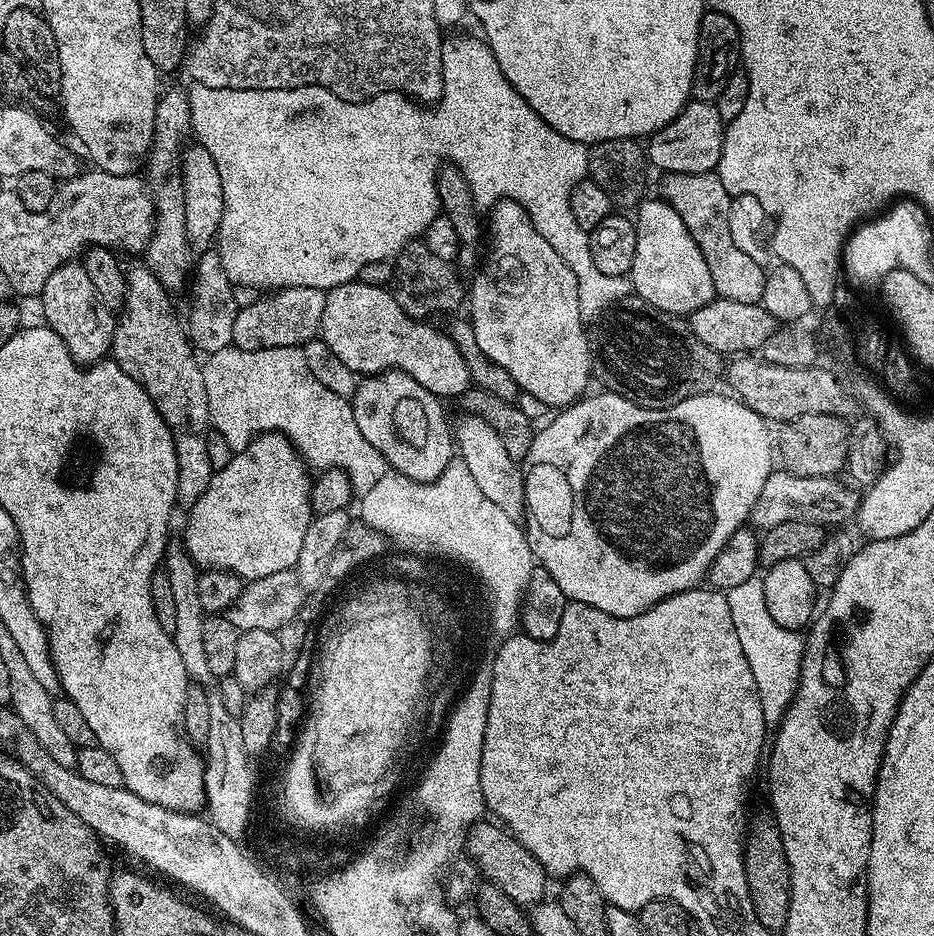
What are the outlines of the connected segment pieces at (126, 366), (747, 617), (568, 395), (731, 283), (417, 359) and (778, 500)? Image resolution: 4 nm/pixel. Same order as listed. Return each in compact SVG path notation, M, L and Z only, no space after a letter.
M137 262L132 269L127 269L124 286L124 307L116 321L110 356L123 372L144 387L162 414L174 438L178 458L176 499L181 505L191 506L210 486L214 471L206 454L210 421L204 370L201 361L196 361L197 353L185 325L176 317L173 297L154 278L154 274L143 263Z
M753 578L742 582L726 595L730 606L730 618L734 618L734 626L738 630L738 642L742 642L742 654L746 654L746 662L750 662L752 667L754 686L758 686L764 723L768 726L779 725L788 703L793 698L796 683L800 680L805 637L800 632L778 626L778 622L770 618L770 610L766 610L766 598L759 579Z
M499 200L492 205L490 215L492 228L496 231L492 236L492 249L472 284L470 280L470 291L466 296L467 307L472 307L470 319L474 338L478 338L482 354L498 362L498 366L518 382L521 393L529 392L534 399L549 404L552 410L563 410L589 391L588 379L591 381L594 376L590 336L578 306L576 275L562 258L558 258L554 246L534 230L528 211L521 204Z
M715 171L702 174L670 172L663 179L658 192L659 199L678 210L678 218L686 222L690 238L694 238L698 250L702 250L702 258L706 258L706 266L710 266L710 278L714 278L717 297L743 304L761 303L766 290L766 268L754 262L740 247L734 246L730 235L733 195L726 190L726 186L722 186L719 175Z
M359 280L339 284L326 293L326 305L322 312L319 335L330 350L338 355L343 363L354 370L358 376L376 375L387 370L399 370L410 374L420 386L430 390L441 400L459 398L471 387L469 368L462 354L445 331L440 331L426 325L425 321L407 316L398 305L387 287L370 286Z
M774 470L766 478L766 486L762 486L762 494L758 494L758 502L754 502L754 510L750 517L750 524L753 529L767 530L774 526L782 526L782 522L798 522L805 520L806 522L814 522L815 524L823 524L825 526L840 526L843 520L848 520L857 515L860 510L861 493L856 493L857 489L851 483L843 484L840 478L836 476L819 476L818 478L810 478L809 476L799 476L793 472L785 472L783 470Z

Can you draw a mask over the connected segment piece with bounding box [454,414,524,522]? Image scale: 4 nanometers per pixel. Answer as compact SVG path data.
M461 415L461 420L454 424L454 440L460 443L459 459L466 462L466 470L474 477L474 483L494 506L502 506L510 518L520 522L524 520L524 472L521 465L510 454L506 454L506 446L502 446L502 438L486 422L477 416Z

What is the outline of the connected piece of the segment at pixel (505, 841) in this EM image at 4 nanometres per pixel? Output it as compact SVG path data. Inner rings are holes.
M484 818L467 829L468 851L466 856L479 869L479 875L489 884L497 884L510 899L521 906L531 906L545 899L544 867L526 850L526 846L519 844L511 832L505 830L499 823Z

